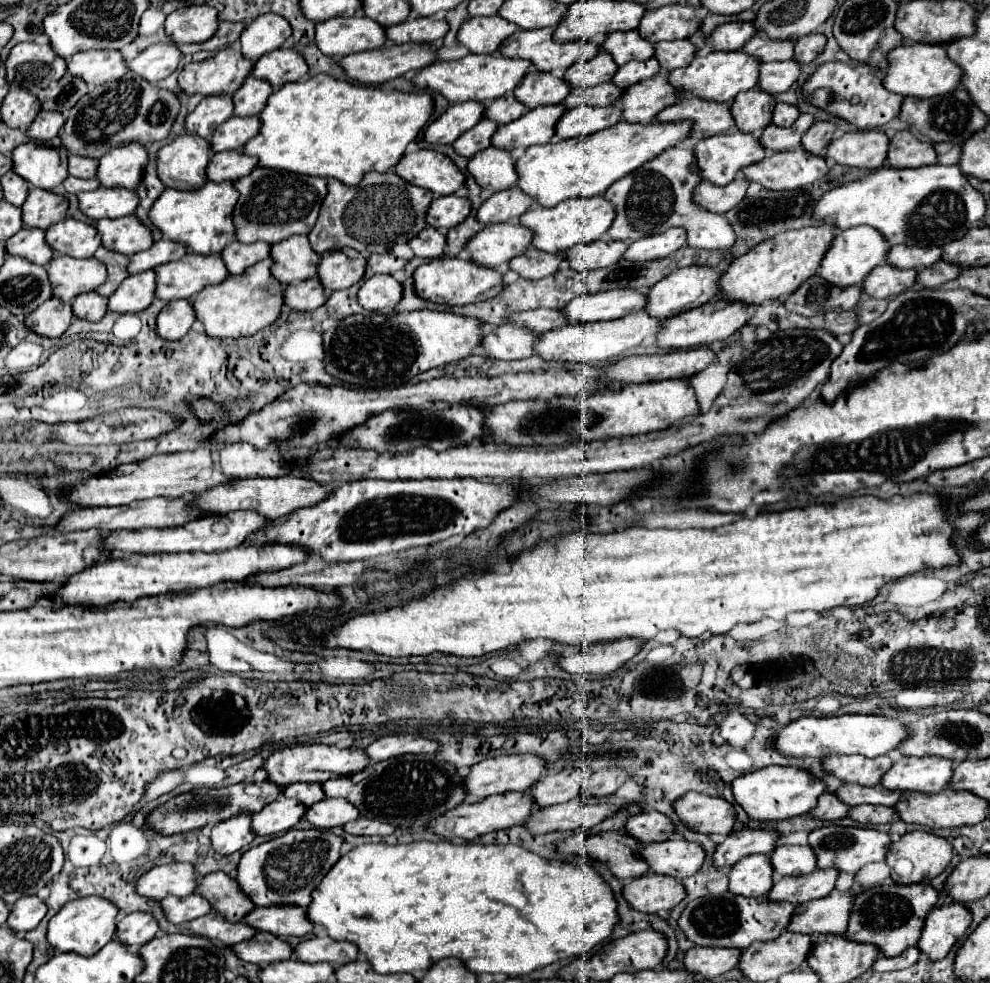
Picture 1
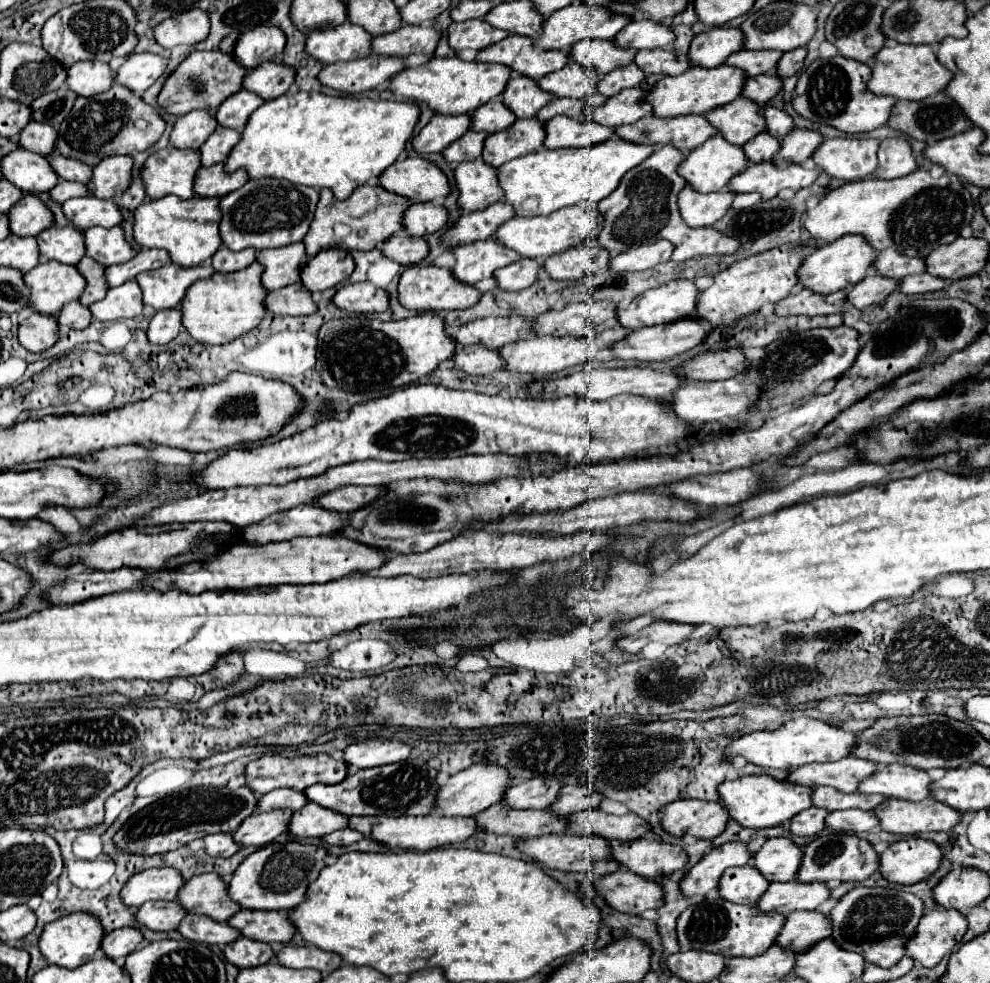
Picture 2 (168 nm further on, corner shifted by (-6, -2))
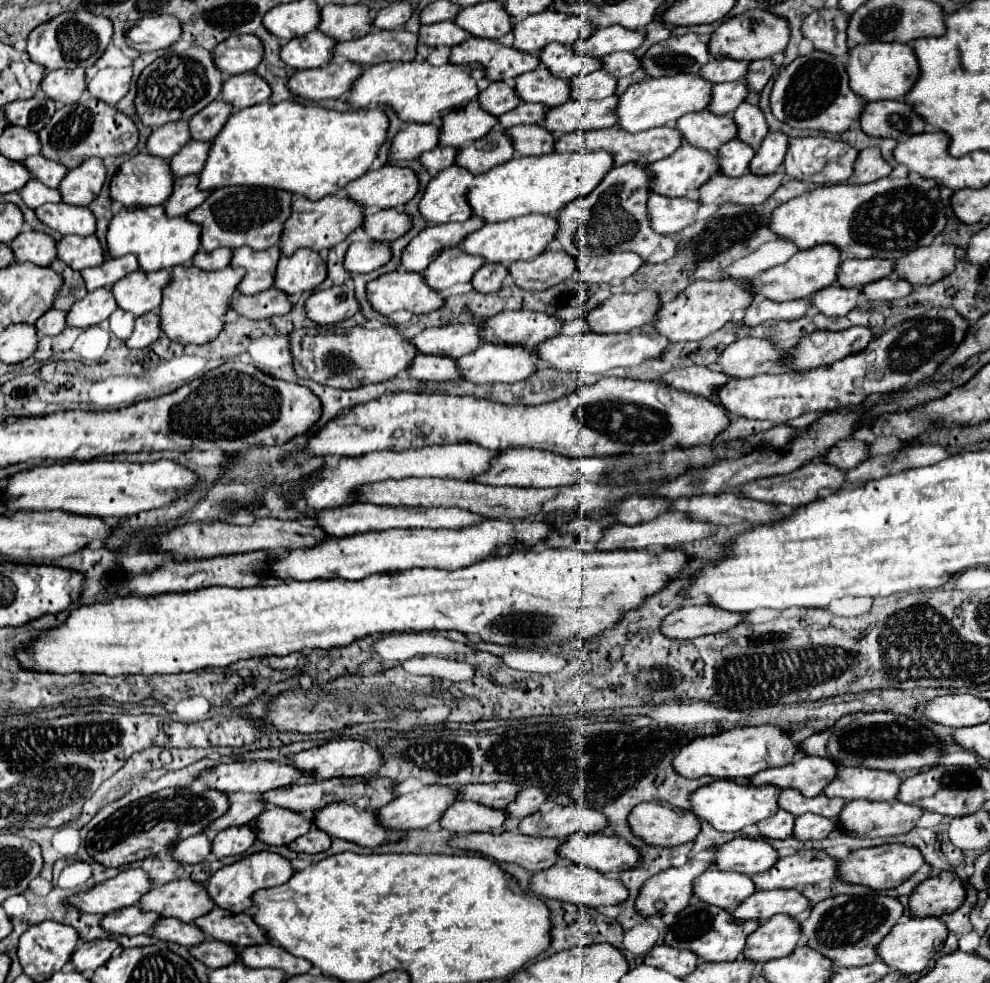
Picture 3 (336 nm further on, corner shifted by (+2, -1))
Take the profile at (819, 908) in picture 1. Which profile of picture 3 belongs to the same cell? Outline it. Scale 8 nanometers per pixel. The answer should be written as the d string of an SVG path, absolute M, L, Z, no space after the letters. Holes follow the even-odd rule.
M776 914L762 922L748 936L742 958L750 962L768 962L774 958L782 958L796 948L798 938L800 926L792 918Z

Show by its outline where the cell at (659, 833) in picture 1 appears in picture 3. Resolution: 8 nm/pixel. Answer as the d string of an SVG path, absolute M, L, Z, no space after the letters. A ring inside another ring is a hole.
M554 806L550 812L534 812L520 820L518 830L528 836L552 836L552 838L568 838L574 832L602 832L606 828L604 814L584 808L584 806Z

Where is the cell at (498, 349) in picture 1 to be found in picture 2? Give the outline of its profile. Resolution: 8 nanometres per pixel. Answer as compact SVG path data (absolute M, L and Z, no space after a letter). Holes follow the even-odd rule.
M474 343L468 347L458 347L454 361L458 369L464 369L470 375L490 375L498 369L504 369L506 361L500 355L500 349L488 349L486 345Z

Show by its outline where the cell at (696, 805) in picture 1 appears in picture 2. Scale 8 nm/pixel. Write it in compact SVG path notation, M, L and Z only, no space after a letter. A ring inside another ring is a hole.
M678 799L664 807L662 825L672 835L692 835L698 839L718 837L730 821L728 809L720 801Z

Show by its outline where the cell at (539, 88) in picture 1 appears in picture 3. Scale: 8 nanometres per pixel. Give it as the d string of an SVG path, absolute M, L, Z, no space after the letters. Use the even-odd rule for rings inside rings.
M490 82L488 88L484 88L478 94L478 102L482 110L486 110L492 116L500 116L508 110L514 110L518 106L520 98L516 98L516 92L506 82Z

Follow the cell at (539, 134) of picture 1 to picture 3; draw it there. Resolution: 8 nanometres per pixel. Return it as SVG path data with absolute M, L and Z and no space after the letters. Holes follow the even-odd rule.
M494 128L490 134L476 140L474 144L460 148L456 156L456 166L466 168L474 176L478 176L502 162L508 162L512 156L512 144L508 142L508 138L504 138L502 128Z

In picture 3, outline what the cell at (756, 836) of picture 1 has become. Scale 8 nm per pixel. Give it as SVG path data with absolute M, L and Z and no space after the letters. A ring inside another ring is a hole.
M688 860L680 868L668 868L652 878L648 878L636 898L636 912L642 916L654 914L678 914L688 906L692 898L692 882L700 876L710 862Z

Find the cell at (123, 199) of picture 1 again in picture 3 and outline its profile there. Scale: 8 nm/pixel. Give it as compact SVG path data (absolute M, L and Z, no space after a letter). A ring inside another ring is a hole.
M56 202L36 208L34 214L44 226L60 232L62 236L90 236L96 232L96 218L86 206L70 206L64 202Z

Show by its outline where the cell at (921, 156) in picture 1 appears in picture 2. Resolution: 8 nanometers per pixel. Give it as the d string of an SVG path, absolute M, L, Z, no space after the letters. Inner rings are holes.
M888 137L880 143L878 163L886 169L886 173L884 173L886 179L904 177L918 169L912 147L904 137Z

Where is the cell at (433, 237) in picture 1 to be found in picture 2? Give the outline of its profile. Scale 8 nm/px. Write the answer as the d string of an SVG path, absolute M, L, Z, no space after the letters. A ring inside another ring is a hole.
M400 233L384 243L384 255L400 265L418 265L428 257L428 253L430 249L424 237L412 237Z

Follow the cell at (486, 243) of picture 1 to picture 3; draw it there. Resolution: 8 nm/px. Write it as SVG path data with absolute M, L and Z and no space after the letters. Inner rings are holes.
M448 248L424 270L424 282L432 290L442 292L458 282L470 282L474 270L478 270L482 264L484 262L480 262L480 258L472 258L470 254L460 254L456 248Z

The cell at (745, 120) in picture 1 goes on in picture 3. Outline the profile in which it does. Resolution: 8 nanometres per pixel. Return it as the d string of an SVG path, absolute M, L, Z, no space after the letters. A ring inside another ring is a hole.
M708 110L684 114L676 122L676 130L680 130L686 144L708 152L716 152L722 144L736 138L732 116L716 116L708 114Z

